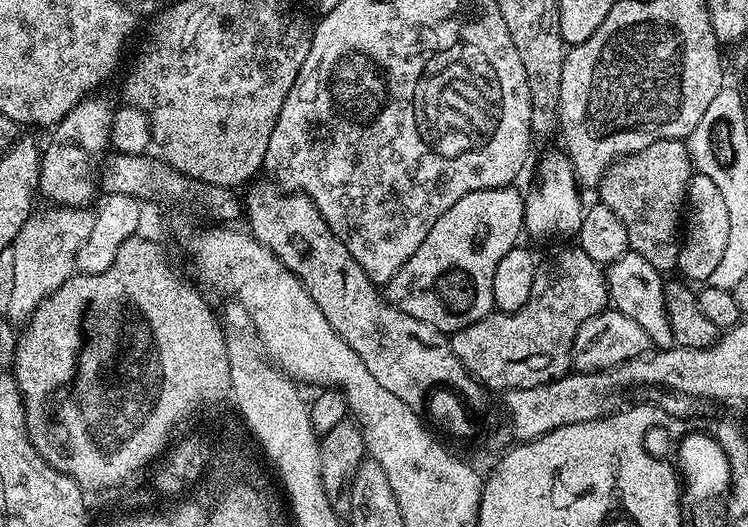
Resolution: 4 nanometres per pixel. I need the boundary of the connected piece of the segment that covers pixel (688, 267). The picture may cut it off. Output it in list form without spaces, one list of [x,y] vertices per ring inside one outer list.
[[[699,174],[693,175],[688,184],[686,200],[690,216],[688,218],[687,215],[687,222],[680,242],[677,269],[679,273],[682,272],[680,274],[685,279],[702,284],[708,280],[711,274],[714,274],[715,267],[722,262],[723,253],[726,251],[727,241],[730,238],[730,214],[728,214],[726,202],[720,199],[720,193],[714,182]]]

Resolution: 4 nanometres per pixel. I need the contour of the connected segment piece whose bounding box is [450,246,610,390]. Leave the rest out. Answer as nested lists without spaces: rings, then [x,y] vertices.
[[[578,246],[560,248],[553,256],[539,261],[534,274],[534,286],[530,286],[530,298],[522,310],[501,312],[493,310],[486,318],[451,333],[452,353],[466,366],[466,370],[480,381],[485,389],[533,388],[551,380],[569,375],[572,368],[572,343],[582,326],[590,318],[609,307],[608,277],[605,269],[586,250]]]

